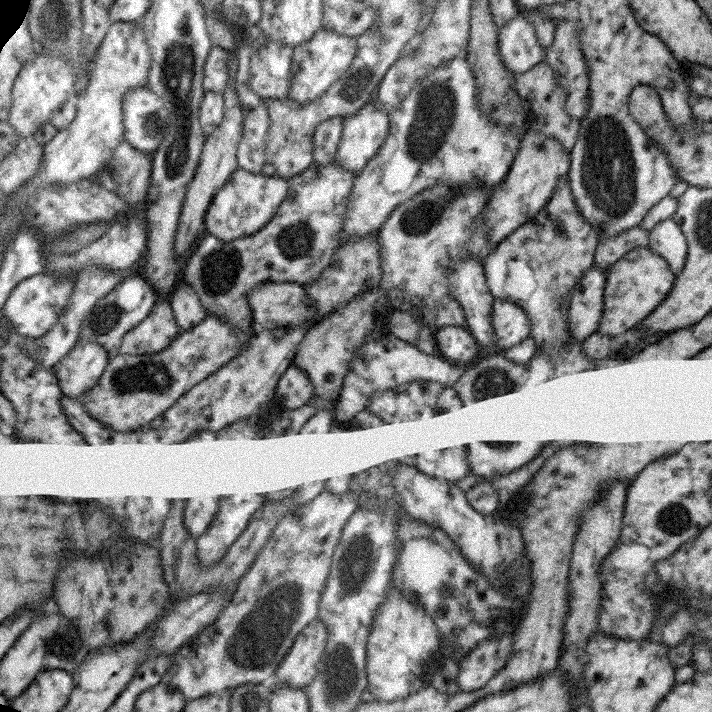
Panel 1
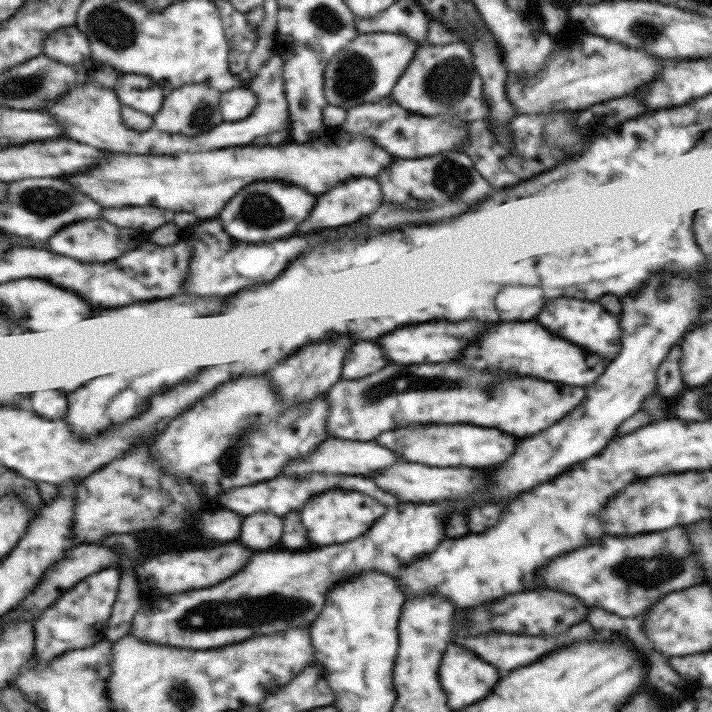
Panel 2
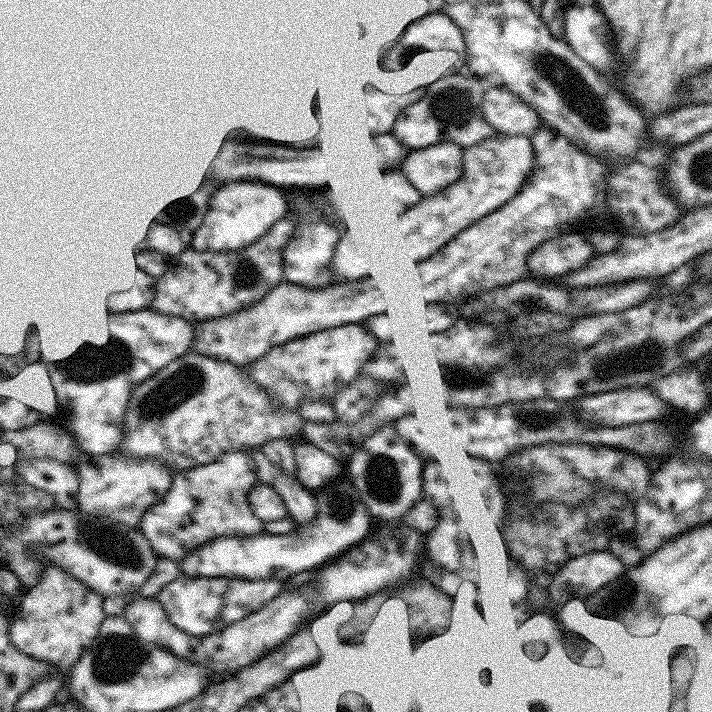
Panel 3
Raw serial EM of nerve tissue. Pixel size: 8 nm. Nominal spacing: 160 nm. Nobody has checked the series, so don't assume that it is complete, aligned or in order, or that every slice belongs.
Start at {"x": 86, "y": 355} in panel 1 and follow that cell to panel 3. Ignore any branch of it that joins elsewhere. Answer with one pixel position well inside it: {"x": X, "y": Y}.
{"x": 506, "y": 111}

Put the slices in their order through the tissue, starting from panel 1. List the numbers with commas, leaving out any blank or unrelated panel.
1, 3, 2

